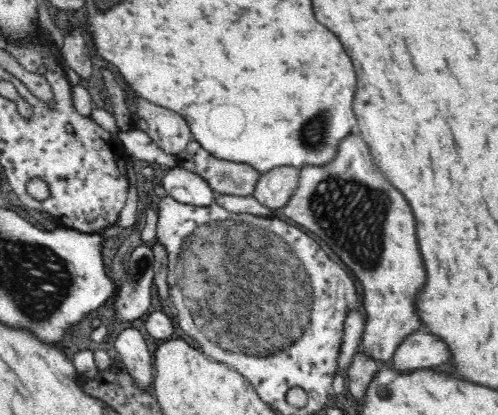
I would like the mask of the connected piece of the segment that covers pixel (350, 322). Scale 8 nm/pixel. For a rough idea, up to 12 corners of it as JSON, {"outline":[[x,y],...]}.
{"outline":[[345,313],[335,375],[342,375],[363,336],[365,315]]}

